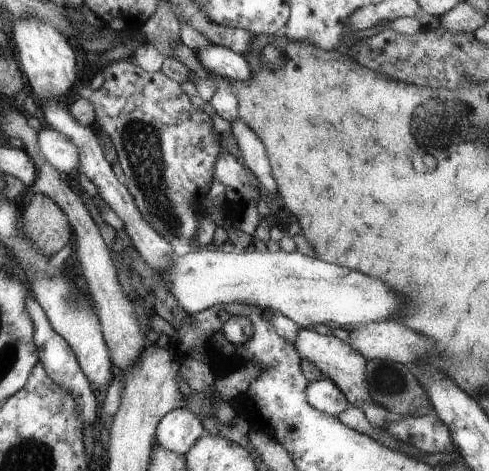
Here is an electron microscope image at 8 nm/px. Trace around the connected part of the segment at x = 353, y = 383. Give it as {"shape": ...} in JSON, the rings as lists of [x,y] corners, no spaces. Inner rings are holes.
{"shape":[[[300,328],[298,339],[294,341],[293,346],[297,349],[301,359],[308,359],[310,363],[316,363],[320,367],[323,377],[328,377],[334,381],[334,385],[342,391],[350,405],[364,411],[364,415],[372,427],[386,429],[386,421],[394,416],[386,411],[382,405],[378,405],[370,395],[368,360],[364,355],[360,355],[358,351],[354,351],[354,347],[350,347],[348,342],[344,342],[332,334],[322,335],[309,328]]]}

